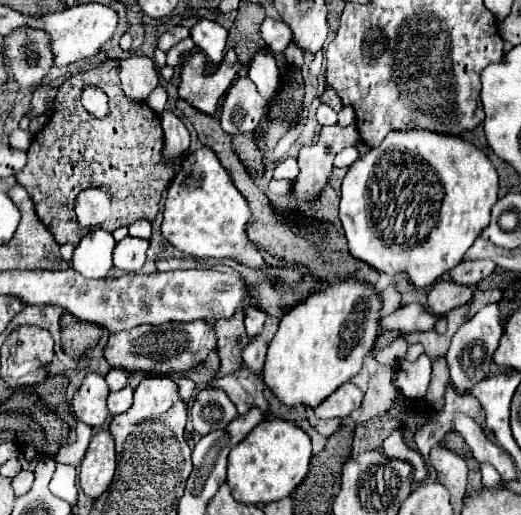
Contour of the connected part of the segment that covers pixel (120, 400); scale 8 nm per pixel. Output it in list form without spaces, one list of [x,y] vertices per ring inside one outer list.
[[[132,387],[116,391],[116,393],[110,393],[110,397],[108,397],[110,415],[120,415],[120,413],[128,411],[130,407],[132,407]]]

